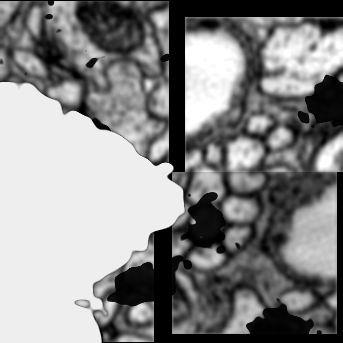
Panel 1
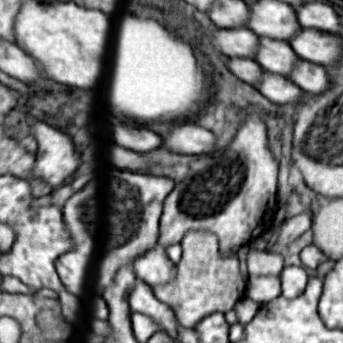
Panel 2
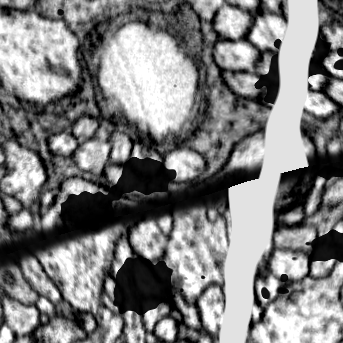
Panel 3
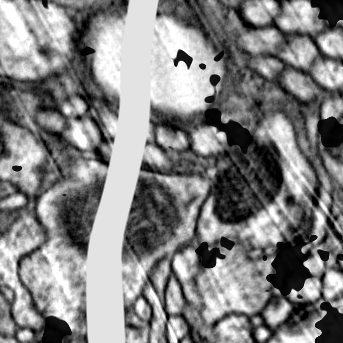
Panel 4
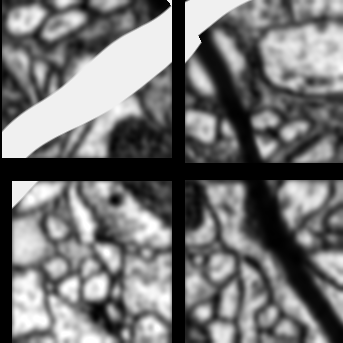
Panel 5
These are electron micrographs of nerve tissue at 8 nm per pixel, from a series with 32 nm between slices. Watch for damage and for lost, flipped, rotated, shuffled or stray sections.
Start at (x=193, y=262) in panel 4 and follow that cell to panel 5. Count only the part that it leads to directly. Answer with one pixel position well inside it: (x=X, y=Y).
(x=220, y=268)

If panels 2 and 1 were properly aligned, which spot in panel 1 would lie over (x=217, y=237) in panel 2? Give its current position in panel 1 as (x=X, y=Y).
(x=106, y=70)

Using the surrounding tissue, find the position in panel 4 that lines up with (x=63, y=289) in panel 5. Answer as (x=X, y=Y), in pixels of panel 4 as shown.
(x=342, y=283)

